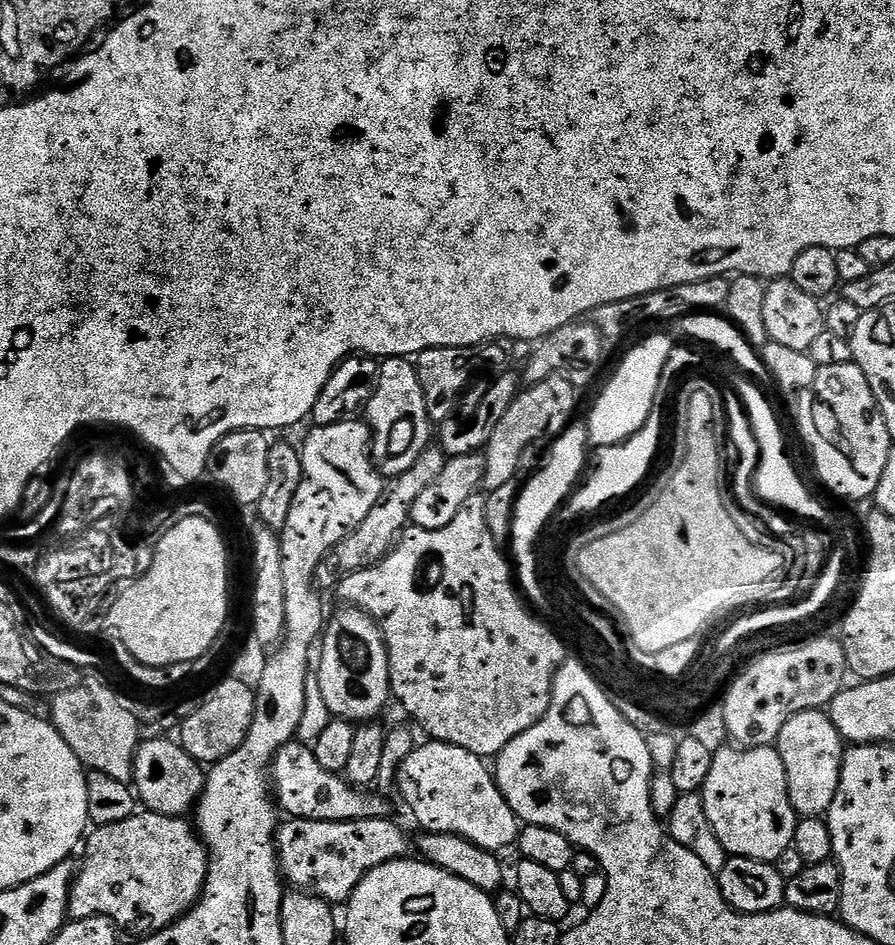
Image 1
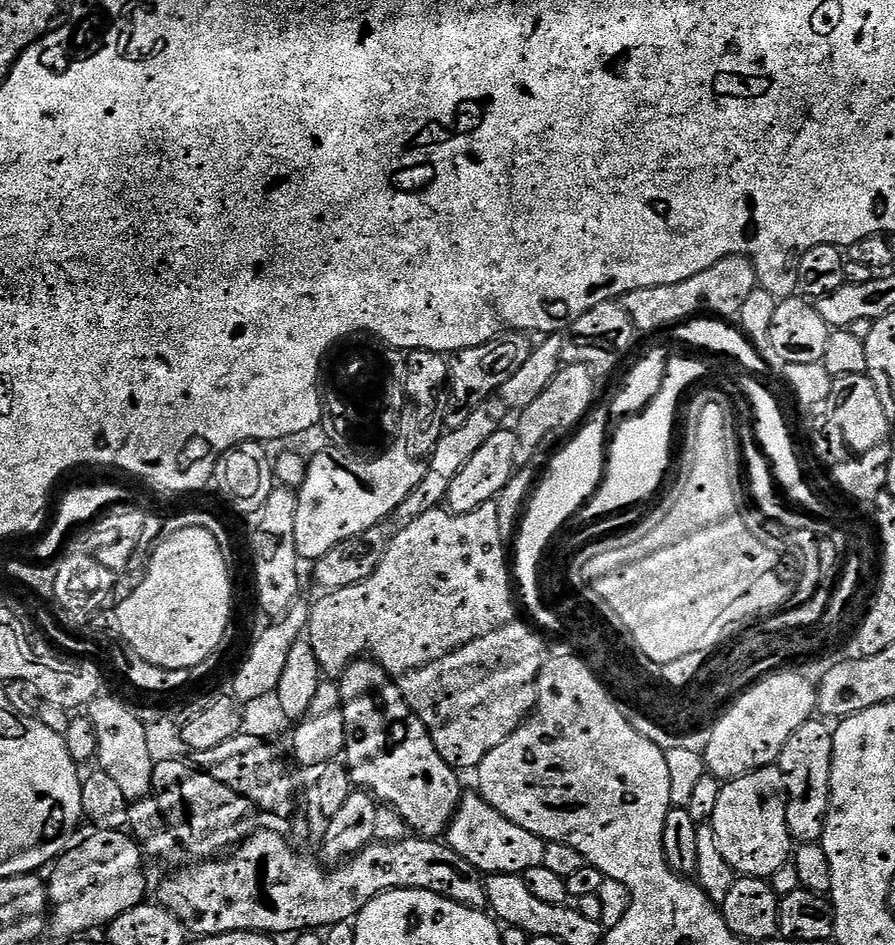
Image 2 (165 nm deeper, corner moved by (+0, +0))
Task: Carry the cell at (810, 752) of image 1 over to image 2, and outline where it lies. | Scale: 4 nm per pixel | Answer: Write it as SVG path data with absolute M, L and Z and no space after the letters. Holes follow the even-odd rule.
M820 718L807 720L786 742L778 761L780 773L784 776L788 791L786 806L786 826L790 830L793 841L802 844L817 843L823 837L824 823L828 817L830 806L830 778L832 777L832 741L833 729L827 728Z

